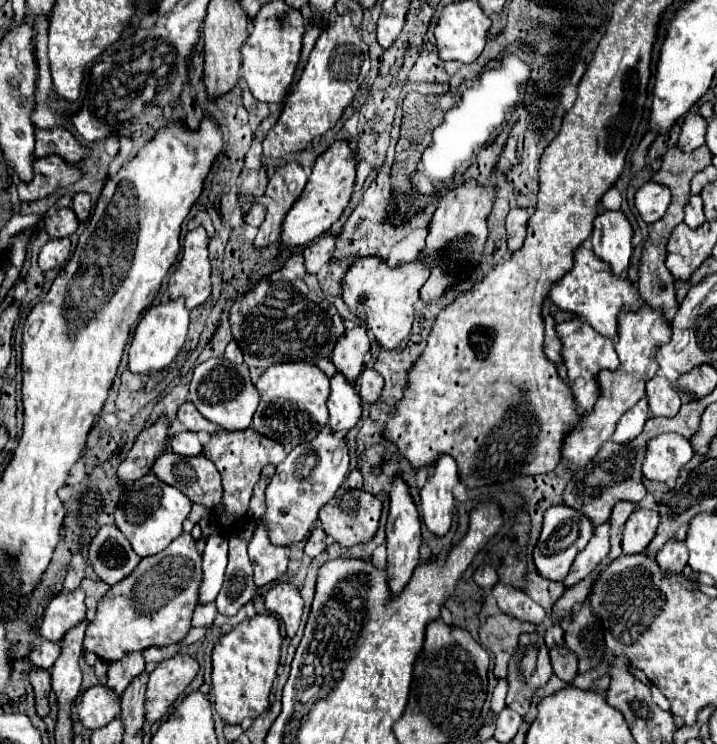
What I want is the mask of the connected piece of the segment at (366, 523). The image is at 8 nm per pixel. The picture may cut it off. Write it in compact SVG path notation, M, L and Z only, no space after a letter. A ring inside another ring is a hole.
M342 485L336 491L336 497L332 497L332 501L328 501L324 509L320 509L320 521L326 535L330 535L338 545L352 547L358 543L372 541L372 537L378 531L380 513L382 513L382 501L378 497L372 497L362 489L350 489L348 485Z

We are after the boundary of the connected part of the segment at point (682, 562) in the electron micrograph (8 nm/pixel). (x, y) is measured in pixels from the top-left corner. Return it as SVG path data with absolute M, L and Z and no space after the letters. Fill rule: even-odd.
M670 541L668 545L664 545L656 561L664 575L680 575L688 565L688 549L684 549L684 543L680 541Z

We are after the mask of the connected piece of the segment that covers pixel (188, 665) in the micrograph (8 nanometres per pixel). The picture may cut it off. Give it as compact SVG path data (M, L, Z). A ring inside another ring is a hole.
M178 653L176 657L158 663L148 677L146 687L146 721L156 723L196 677L198 661L190 655Z

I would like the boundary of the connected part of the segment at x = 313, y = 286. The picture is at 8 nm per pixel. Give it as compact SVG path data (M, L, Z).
M292 255L284 269L260 281L248 295L236 301L230 309L230 325L236 343L244 351L244 363L258 369L288 361L318 363L330 357L338 337L344 333L340 313L334 305L328 305L318 279L306 273L300 255Z

